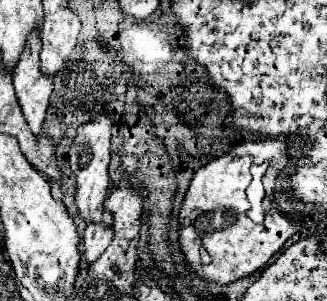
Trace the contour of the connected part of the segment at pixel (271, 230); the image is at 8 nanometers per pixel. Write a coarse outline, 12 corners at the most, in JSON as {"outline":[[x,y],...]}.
{"outline":[[285,139],[243,141],[203,165],[179,241],[203,279],[233,283],[301,221],[271,203],[247,217],[249,167],[287,167]]}

